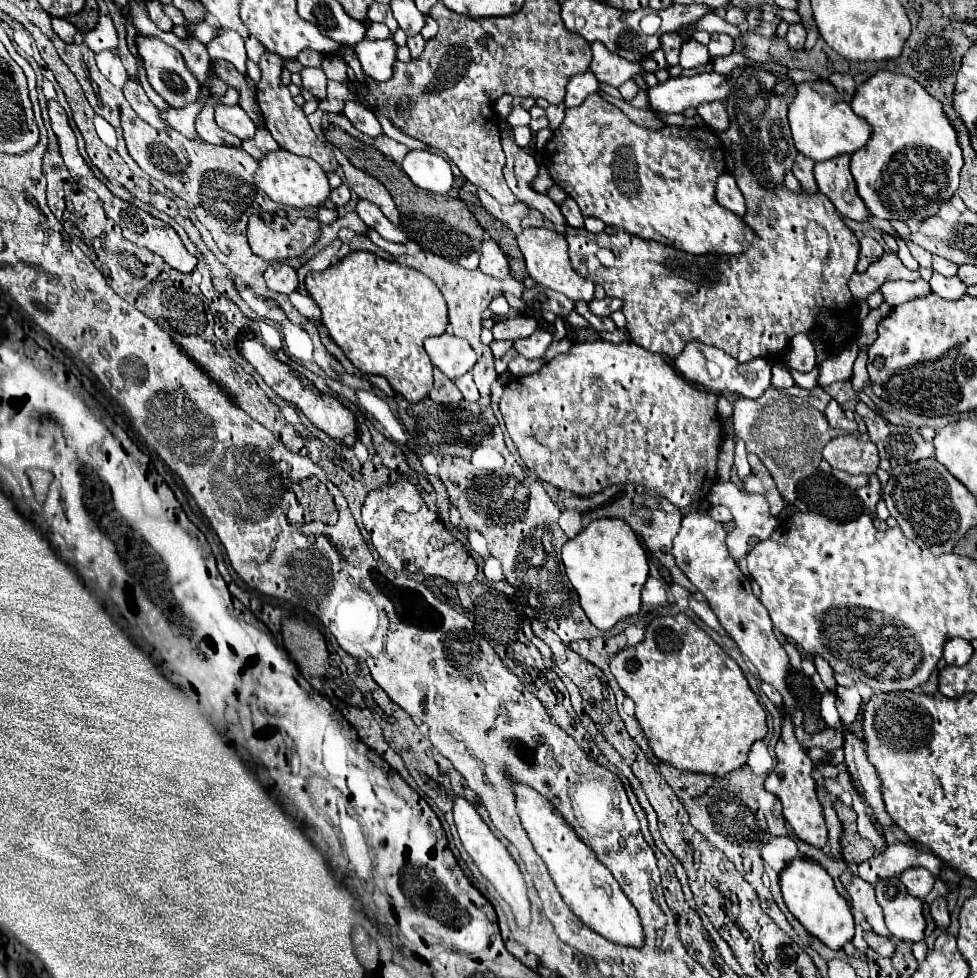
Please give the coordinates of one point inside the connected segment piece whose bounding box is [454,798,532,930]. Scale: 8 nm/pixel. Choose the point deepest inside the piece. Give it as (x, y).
(489, 854)

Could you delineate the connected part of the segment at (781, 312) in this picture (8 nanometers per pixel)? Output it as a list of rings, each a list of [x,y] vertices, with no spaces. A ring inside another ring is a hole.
[[[734,146],[730,150],[732,158],[736,160],[736,182],[738,182],[738,188],[742,190],[744,194],[744,200],[746,200],[746,216],[744,216],[744,222],[754,230],[756,234],[756,240],[746,248],[746,252],[742,254],[734,254],[730,258],[726,256],[718,256],[718,254],[704,254],[704,256],[692,256],[692,254],[682,254],[682,250],[674,250],[672,246],[666,246],[666,244],[660,244],[660,242],[646,242],[644,238],[638,238],[634,234],[626,234],[626,232],[618,232],[618,234],[606,234],[606,232],[598,232],[598,234],[592,234],[588,232],[586,228],[578,228],[574,230],[572,226],[566,226],[566,242],[568,242],[568,252],[570,252],[570,262],[572,262],[572,268],[576,274],[580,274],[582,278],[586,280],[592,280],[594,284],[600,284],[604,290],[606,290],[606,296],[610,298],[620,298],[624,302],[622,306],[622,312],[626,316],[626,330],[632,338],[632,342],[636,342],[638,346],[650,350],[650,352],[656,352],[656,354],[664,354],[664,356],[670,356],[672,360],[682,354],[684,346],[688,342],[702,342],[706,346],[714,346],[714,348],[720,348],[724,350],[726,354],[730,354],[732,358],[736,358],[738,362],[748,362],[748,360],[754,360],[754,358],[776,358],[780,356],[782,352],[786,352],[786,346],[790,344],[790,338],[794,334],[800,334],[800,332],[810,332],[816,324],[818,324],[818,316],[822,312],[844,312],[850,308],[850,302],[852,302],[852,294],[850,294],[850,288],[848,288],[848,280],[850,276],[856,272],[856,264],[858,264],[858,252],[860,252],[860,244],[858,244],[858,238],[854,236],[854,232],[842,222],[840,214],[836,212],[836,208],[830,204],[830,200],[824,196],[824,194],[792,194],[786,186],[780,186],[774,194],[770,194],[768,190],[764,190],[756,178],[752,176],[752,172],[746,168],[744,164],[744,158],[742,158],[742,152],[738,146]],[[600,248],[608,248],[614,252],[616,260],[614,260],[614,266],[604,266],[596,252]]]

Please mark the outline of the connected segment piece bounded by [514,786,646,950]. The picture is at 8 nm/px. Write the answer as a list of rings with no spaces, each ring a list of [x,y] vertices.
[[[516,786],[516,806],[518,814],[522,818],[522,826],[528,832],[536,852],[546,862],[552,880],[558,886],[558,892],[562,894],[564,902],[570,906],[570,910],[594,932],[608,938],[610,942],[618,942],[620,946],[630,948],[642,948],[642,942],[646,940],[642,922],[638,918],[638,912],[634,910],[632,902],[622,894],[622,888],[614,880],[614,876],[602,866],[602,862],[596,860],[592,850],[576,836],[576,832],[566,824],[566,820],[558,814],[558,810],[540,794],[536,794],[528,786]]]

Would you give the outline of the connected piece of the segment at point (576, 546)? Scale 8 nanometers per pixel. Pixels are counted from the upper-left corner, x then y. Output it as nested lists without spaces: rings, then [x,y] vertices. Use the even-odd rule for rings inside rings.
[[[614,518],[590,522],[588,528],[564,544],[562,562],[580,596],[580,606],[596,628],[610,630],[620,620],[638,614],[640,590],[648,578],[648,558],[626,522]]]

